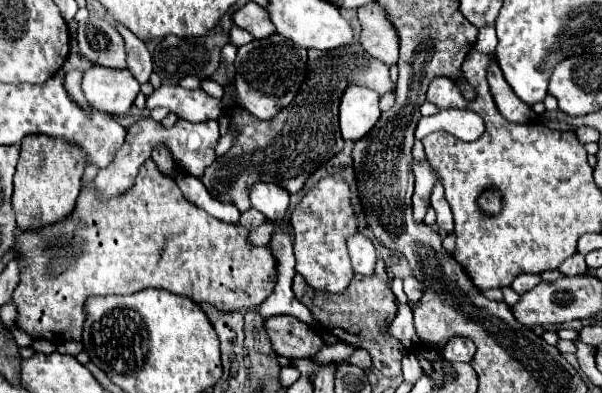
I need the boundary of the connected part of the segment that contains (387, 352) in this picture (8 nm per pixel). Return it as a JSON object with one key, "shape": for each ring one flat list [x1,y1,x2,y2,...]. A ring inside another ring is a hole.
{"shape":[[383,259,377,261,375,273,371,277,365,275,353,275,349,287,341,291,339,295,304,295,299,299,303,304,309,305,313,317,343,343,351,343,355,347,363,347,371,353,373,365,385,375,385,377,395,377,401,375,401,357,405,353,403,345,395,341,393,337,385,337,383,329,391,323,391,319,397,313,397,303,395,295,391,293,391,285,385,273,385,263],[323,297,323,299,322,299]]}

